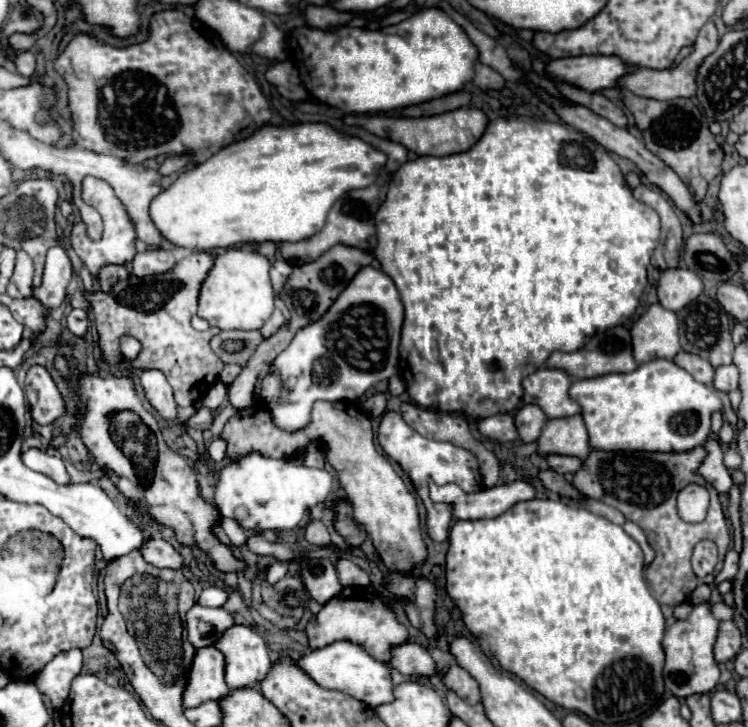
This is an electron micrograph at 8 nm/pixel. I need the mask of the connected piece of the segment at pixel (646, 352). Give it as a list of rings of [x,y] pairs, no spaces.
[[[660,303],[650,305],[650,309],[632,325],[630,335],[636,363],[674,359],[676,353],[680,353],[676,313],[664,309]]]

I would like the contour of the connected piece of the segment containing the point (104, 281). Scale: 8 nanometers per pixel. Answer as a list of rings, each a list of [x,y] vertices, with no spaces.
[[[108,265],[108,267],[104,267],[100,271],[98,283],[100,283],[102,291],[108,293],[108,289],[112,289],[112,285],[116,281],[128,281],[128,277],[130,277],[130,273],[128,273],[128,269],[124,265]]]

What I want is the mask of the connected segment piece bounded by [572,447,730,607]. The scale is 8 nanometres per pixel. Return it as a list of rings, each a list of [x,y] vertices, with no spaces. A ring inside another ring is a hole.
[[[694,447],[684,453],[608,453],[608,451],[592,451],[580,471],[574,475],[572,485],[586,497],[598,499],[606,505],[618,509],[628,521],[634,521],[646,535],[650,547],[654,549],[654,561],[646,565],[644,573],[650,583],[652,595],[660,605],[680,605],[688,603],[692,591],[702,583],[712,583],[714,577],[722,569],[724,555],[730,545],[730,535],[726,527],[724,513],[720,509],[716,489],[698,473],[698,465],[702,463],[706,451],[704,447]],[[698,483],[710,493],[710,509],[702,523],[686,523],[676,513],[676,493],[688,485]],[[710,539],[718,547],[718,565],[716,569],[700,579],[690,565],[692,549],[698,541]]]

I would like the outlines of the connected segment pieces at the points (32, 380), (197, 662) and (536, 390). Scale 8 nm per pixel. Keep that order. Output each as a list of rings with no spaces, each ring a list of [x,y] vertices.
[[[34,365],[26,373],[24,395],[30,403],[32,419],[40,425],[48,425],[64,413],[64,401],[48,375],[48,371],[40,365]]]
[[[216,647],[196,651],[190,683],[184,691],[184,705],[198,707],[204,701],[218,701],[230,693],[224,681],[224,655]]]
[[[538,369],[522,381],[522,401],[540,405],[548,419],[576,415],[580,407],[568,397],[570,383],[572,379],[560,369]]]

